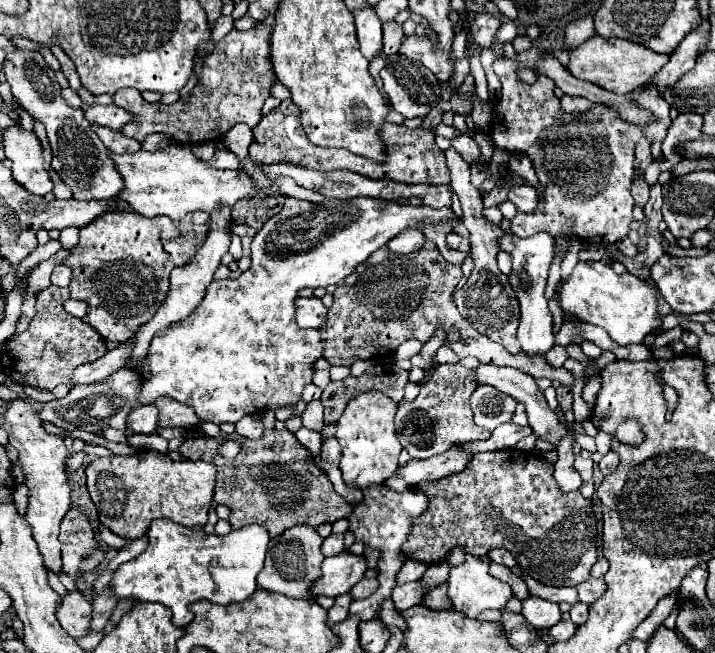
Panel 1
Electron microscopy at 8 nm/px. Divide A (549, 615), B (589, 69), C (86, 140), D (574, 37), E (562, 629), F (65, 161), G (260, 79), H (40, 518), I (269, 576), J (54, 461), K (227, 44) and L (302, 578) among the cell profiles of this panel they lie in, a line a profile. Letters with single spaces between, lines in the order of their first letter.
A
B
C F
D
E
G K
H J
I L

